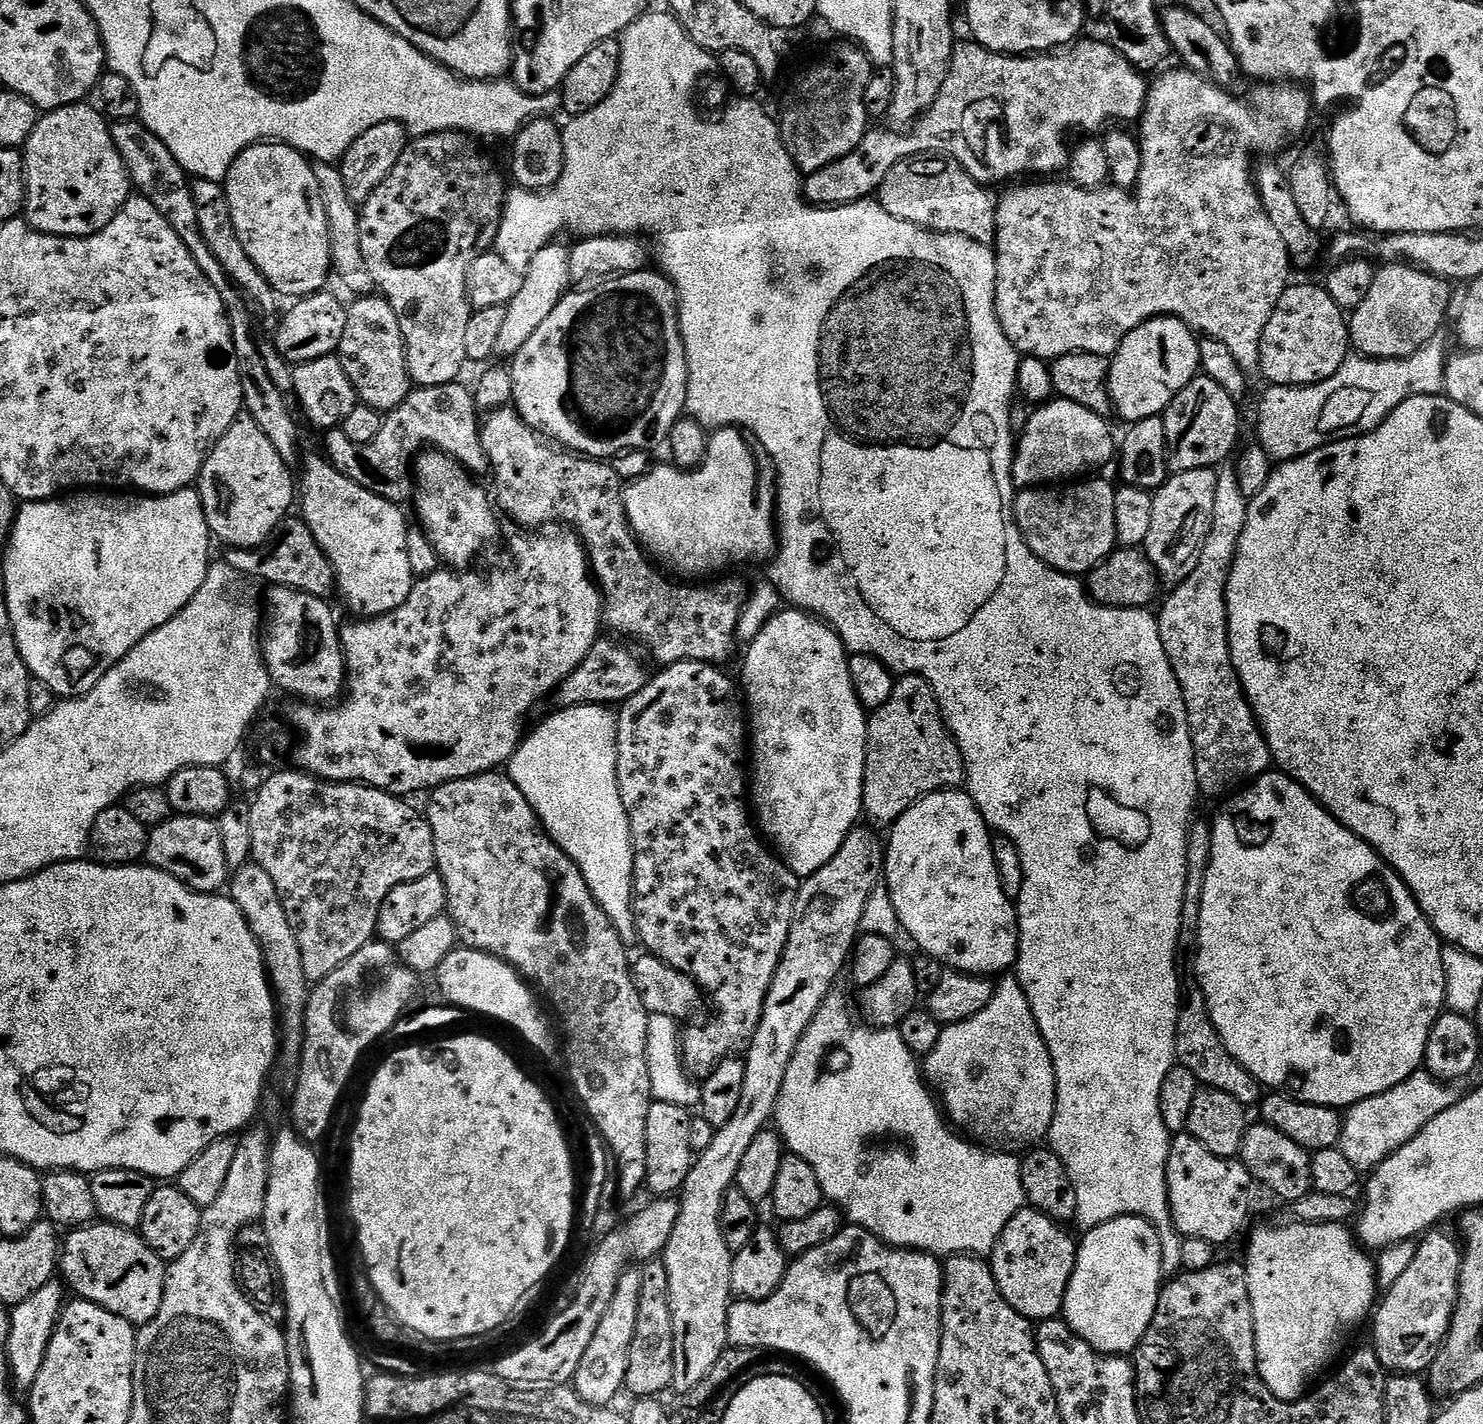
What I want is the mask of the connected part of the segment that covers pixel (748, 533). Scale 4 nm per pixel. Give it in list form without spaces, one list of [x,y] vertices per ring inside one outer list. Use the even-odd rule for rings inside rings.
[[[717,428],[711,433],[704,459],[691,470],[685,470],[665,462],[640,476],[632,485],[623,489],[624,510],[628,515],[628,527],[640,541],[649,557],[661,560],[665,569],[681,572],[681,577],[708,576],[728,568],[732,560],[744,564],[747,560],[771,557],[778,544],[776,516],[776,469],[768,453],[751,435],[741,429]]]

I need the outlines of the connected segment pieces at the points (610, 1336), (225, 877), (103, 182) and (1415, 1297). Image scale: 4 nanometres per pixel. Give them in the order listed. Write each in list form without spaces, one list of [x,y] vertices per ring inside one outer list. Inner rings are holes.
[[[629,1270],[618,1282],[618,1290],[614,1290],[614,1298],[606,1314],[602,1314],[602,1322],[598,1322],[598,1330],[594,1330],[594,1338],[590,1346],[586,1346],[586,1354],[582,1354],[582,1362],[578,1362],[574,1391],[590,1406],[607,1408],[619,1392],[625,1391],[628,1351],[630,1342],[634,1342],[634,1326],[638,1322],[638,1294],[642,1294],[639,1271]]]
[[[173,815],[172,819],[148,833],[146,860],[153,868],[161,868],[175,880],[181,880],[194,892],[216,894],[229,883],[230,869],[222,850],[222,834],[219,823],[207,816]]]
[[[88,102],[68,104],[64,108],[54,108],[45,111],[36,124],[35,130],[30,134],[27,144],[24,145],[22,155],[24,157],[24,187],[26,189],[23,215],[31,228],[35,228],[38,232],[44,232],[47,236],[93,236],[96,232],[101,232],[116,217],[118,210],[124,203],[128,201],[130,195],[128,171],[118,154],[118,150],[114,146],[114,138],[112,137],[109,121],[99,107],[91,108]]]
[[[1429,1230],[1419,1237],[1410,1266],[1375,1305],[1371,1317],[1374,1360],[1392,1374],[1424,1374],[1432,1367],[1436,1353],[1452,1320],[1452,1309],[1460,1290],[1462,1248],[1444,1232]],[[1381,1303],[1381,1304],[1380,1304]],[[1376,1316],[1376,1317],[1375,1317]]]

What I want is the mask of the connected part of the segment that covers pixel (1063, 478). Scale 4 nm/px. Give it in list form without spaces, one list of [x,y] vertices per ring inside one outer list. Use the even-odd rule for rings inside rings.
[[[1053,399],[1044,402],[1040,408],[1024,424],[1024,433],[1019,433],[1014,444],[1012,458],[1012,483],[1017,489],[1034,488],[1037,486],[1052,486],[1057,482],[1072,482],[1077,478],[1087,477],[1095,468],[1103,464],[1113,463],[1114,453],[1117,451],[1117,441],[1112,441],[1112,432],[1108,424],[1096,413],[1096,410],[1076,404],[1072,400]]]

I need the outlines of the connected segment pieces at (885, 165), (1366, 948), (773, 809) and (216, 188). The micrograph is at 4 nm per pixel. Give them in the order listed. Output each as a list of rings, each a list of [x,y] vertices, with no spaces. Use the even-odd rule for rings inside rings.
[[[1077,39],[1071,46],[1051,54],[1023,56],[992,52],[975,42],[957,43],[952,49],[946,82],[942,82],[942,90],[938,90],[938,98],[934,98],[927,112],[907,130],[887,132],[880,128],[877,132],[865,132],[862,142],[850,150],[850,154],[803,177],[803,199],[817,208],[835,208],[837,204],[856,204],[859,200],[875,197],[886,174],[890,174],[893,166],[908,156],[946,156],[961,164],[974,179],[985,186],[993,186],[999,180],[1008,180],[1023,172],[1063,173],[1070,159],[1069,145],[1064,145],[1067,132],[1081,128],[1084,134],[1096,134],[1096,131],[1099,133],[1108,126],[1103,124],[1111,120],[1139,121],[1144,115],[1144,104],[1148,101],[1149,85],[1145,77],[1130,61],[1122,58],[1118,49],[1103,39],[1084,39]]]
[[[1269,770],[1256,777],[1228,802],[1210,824],[1212,845],[1204,885],[1198,893],[1200,917],[1196,920],[1198,990],[1204,995],[1212,1028],[1228,1053],[1265,1089],[1302,1104],[1337,1110],[1347,1110],[1366,1098],[1374,1098],[1421,1071],[1430,1030],[1446,1008],[1446,978],[1440,953],[1442,941],[1412,897],[1412,891],[1366,841],[1335,820],[1297,780],[1291,780],[1279,770]]]
[[[799,610],[784,611],[788,612],[777,611],[775,614],[769,616],[767,622],[761,626],[760,631],[751,637],[752,645],[749,646],[748,653],[744,656],[744,688],[742,684],[742,692],[746,697],[746,712],[750,717],[750,764],[752,760],[752,772],[750,768],[750,808],[754,813],[754,820],[758,825],[759,831],[761,833],[768,832],[769,837],[767,836],[767,839],[769,841],[772,839],[773,842],[776,843],[777,849],[775,848],[775,851],[778,853],[779,859],[783,860],[784,865],[786,865],[795,876],[798,878],[807,878],[814,875],[818,870],[822,870],[822,866],[826,866],[826,862],[830,862],[830,858],[834,858],[834,854],[838,854],[838,850],[842,846],[844,839],[848,837],[849,832],[851,832],[853,828],[857,827],[859,820],[856,819],[861,819],[864,806],[864,763],[866,762],[866,746],[868,745],[868,716],[866,715],[866,709],[858,702],[858,698],[854,694],[854,686],[852,685],[850,670],[848,669],[850,656],[846,651],[843,642],[841,642],[840,636],[832,631],[823,620],[807,612]]]
[[[193,179],[191,185],[194,206],[198,210],[198,226],[206,246],[210,246],[210,254],[214,254],[214,258],[218,258],[222,270],[226,270],[229,280],[237,288],[247,293],[253,301],[256,299],[260,304],[270,303],[272,296],[274,297],[273,289],[270,287],[268,279],[258,270],[258,266],[254,266],[254,262],[250,262],[250,254],[246,254],[246,250],[242,250],[242,242],[238,238],[238,234],[234,230],[234,222],[230,218],[230,206],[224,193],[223,183],[218,180]]]

